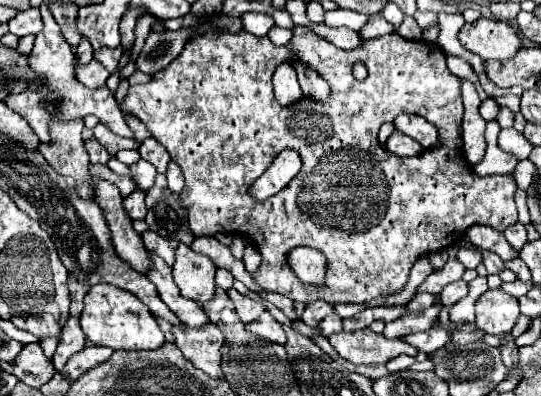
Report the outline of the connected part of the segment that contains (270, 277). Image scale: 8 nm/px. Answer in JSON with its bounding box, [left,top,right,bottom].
[120,26,518,304]

